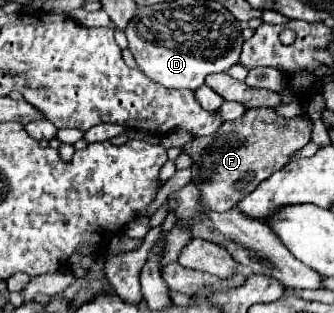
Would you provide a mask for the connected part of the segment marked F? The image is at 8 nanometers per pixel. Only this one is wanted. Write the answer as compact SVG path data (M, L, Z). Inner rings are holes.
M249 109L237 121L225 121L223 127L209 137L195 137L183 147L193 159L193 183L201 191L203 203L213 211L227 211L249 195L261 181L285 167L291 157L311 141L313 123L307 115L285 119L275 109Z

